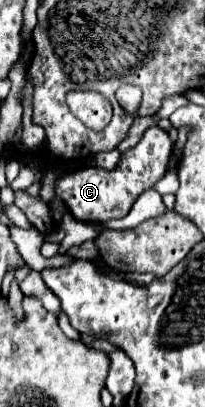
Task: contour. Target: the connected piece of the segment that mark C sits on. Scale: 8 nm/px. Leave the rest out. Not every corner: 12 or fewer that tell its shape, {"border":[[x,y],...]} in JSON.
{"border":[[151,126],[115,170],[77,168],[57,196],[83,222],[123,218],[167,172],[173,142]]}

